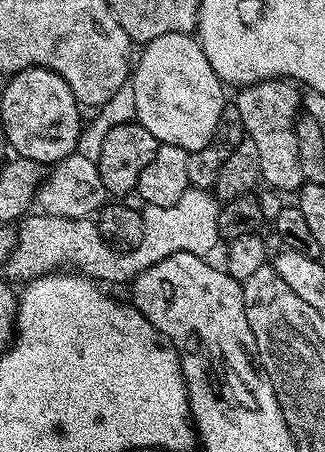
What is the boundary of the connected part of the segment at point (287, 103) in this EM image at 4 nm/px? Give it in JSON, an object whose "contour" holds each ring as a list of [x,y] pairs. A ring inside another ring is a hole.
{"contour":[[[272,79],[244,85],[238,93],[239,98],[233,101],[233,107],[239,112],[238,121],[243,125],[244,134],[257,147],[262,184],[294,194],[305,181],[295,138],[295,122],[301,113],[300,86],[290,79]]]}

